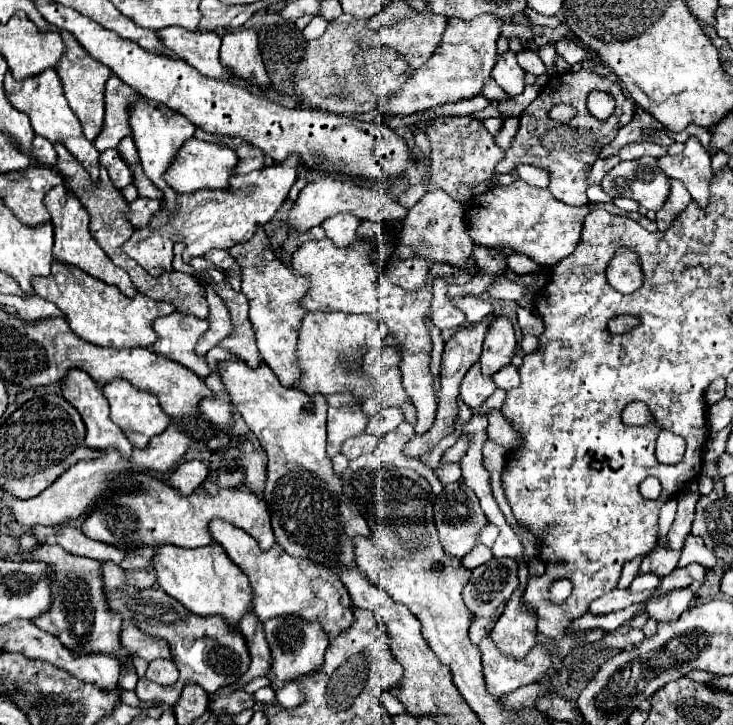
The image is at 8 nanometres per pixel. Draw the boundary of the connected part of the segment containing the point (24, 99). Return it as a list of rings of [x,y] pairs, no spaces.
[[[45,70],[45,74],[39,74],[37,78],[27,78],[27,80],[15,80],[7,72],[5,94],[17,110],[25,112],[31,118],[31,126],[33,126],[35,134],[45,136],[53,144],[63,144],[83,164],[83,168],[89,172],[91,180],[99,182],[99,152],[93,146],[93,142],[89,142],[85,138],[81,124],[79,124],[79,118],[69,108],[65,96],[63,96],[63,84],[61,84],[61,78],[55,70]]]

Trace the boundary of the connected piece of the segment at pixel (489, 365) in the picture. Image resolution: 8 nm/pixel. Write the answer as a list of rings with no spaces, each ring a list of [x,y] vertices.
[[[497,316],[485,334],[483,352],[481,352],[481,372],[485,376],[493,376],[501,366],[509,364],[517,348],[515,330],[509,318]]]

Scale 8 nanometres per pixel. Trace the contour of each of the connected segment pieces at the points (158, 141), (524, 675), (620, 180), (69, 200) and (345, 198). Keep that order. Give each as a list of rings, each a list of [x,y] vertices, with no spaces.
[[[137,100],[137,104],[131,106],[131,130],[133,130],[133,140],[135,146],[139,150],[139,158],[143,164],[143,170],[147,174],[147,178],[163,192],[163,202],[165,208],[169,210],[169,214],[175,214],[179,210],[179,200],[177,200],[177,192],[165,182],[165,172],[169,170],[169,166],[173,164],[177,152],[181,150],[181,146],[193,138],[195,134],[195,126],[181,114],[173,112],[171,108],[167,108],[165,104],[155,104],[151,100]]]
[[[485,636],[479,644],[481,658],[483,658],[483,672],[487,680],[487,690],[495,696],[509,694],[525,684],[543,682],[553,668],[551,652],[545,646],[533,646],[523,660],[515,660],[503,654],[495,642]]]
[[[651,156],[619,162],[605,174],[601,188],[613,198],[631,198],[647,210],[659,210],[669,194],[667,176]]]
[[[55,186],[53,190],[49,190],[49,194],[45,196],[45,206],[51,214],[51,224],[55,228],[55,246],[53,246],[53,258],[57,262],[63,262],[63,264],[71,264],[71,266],[77,266],[81,268],[83,272],[87,272],[89,276],[93,278],[99,278],[103,280],[105,284],[113,284],[121,290],[121,294],[125,294],[127,298],[133,298],[137,294],[137,288],[133,286],[129,274],[115,266],[109,256],[101,250],[101,246],[91,238],[89,234],[89,214],[87,210],[81,206],[79,198],[69,194],[65,190],[65,186]]]
[[[325,176],[315,182],[309,182],[301,190],[293,210],[289,212],[289,224],[295,226],[297,230],[305,232],[305,230],[311,230],[313,226],[321,224],[325,218],[331,218],[333,214],[339,214],[339,212],[355,212],[363,220],[375,220],[375,222],[403,220],[407,216],[407,208],[393,202],[389,196],[377,196],[377,192],[373,188],[365,188],[355,182],[341,182],[341,180],[333,180],[331,176]]]

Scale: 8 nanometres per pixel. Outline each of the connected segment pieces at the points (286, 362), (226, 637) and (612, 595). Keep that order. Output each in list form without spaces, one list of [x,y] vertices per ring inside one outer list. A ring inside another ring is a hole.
[[[257,228],[255,236],[241,244],[241,272],[243,272],[243,288],[241,292],[249,300],[249,320],[255,328],[257,346],[263,362],[273,370],[283,386],[297,386],[301,382],[301,370],[297,364],[297,342],[301,320],[307,310],[301,306],[303,296],[309,292],[311,278],[295,274],[289,266],[285,266],[273,250],[267,250],[269,238],[263,228]]]
[[[101,562],[101,576],[103,576],[103,592],[107,598],[107,606],[111,612],[119,614],[125,622],[133,622],[141,632],[161,638],[169,644],[173,662],[177,658],[179,668],[179,680],[171,686],[153,684],[153,690],[145,690],[145,680],[141,678],[135,694],[143,702],[163,702],[169,706],[175,706],[181,698],[183,686],[187,682],[193,682],[201,688],[205,688],[209,694],[219,690],[225,684],[233,684],[241,678],[241,674],[249,668],[249,652],[245,650],[245,640],[241,634],[229,634],[225,630],[225,622],[221,618],[193,618],[185,606],[181,606],[175,598],[171,598],[161,588],[137,588],[127,582],[127,570],[123,570],[115,562]]]
[[[617,588],[617,590],[612,590],[608,594],[592,601],[589,611],[596,615],[609,614],[611,612],[617,612],[617,610],[623,610],[629,604],[645,602],[649,596],[651,596],[649,590],[643,590],[643,592],[633,594],[629,588],[625,588],[625,590],[619,590]]]

